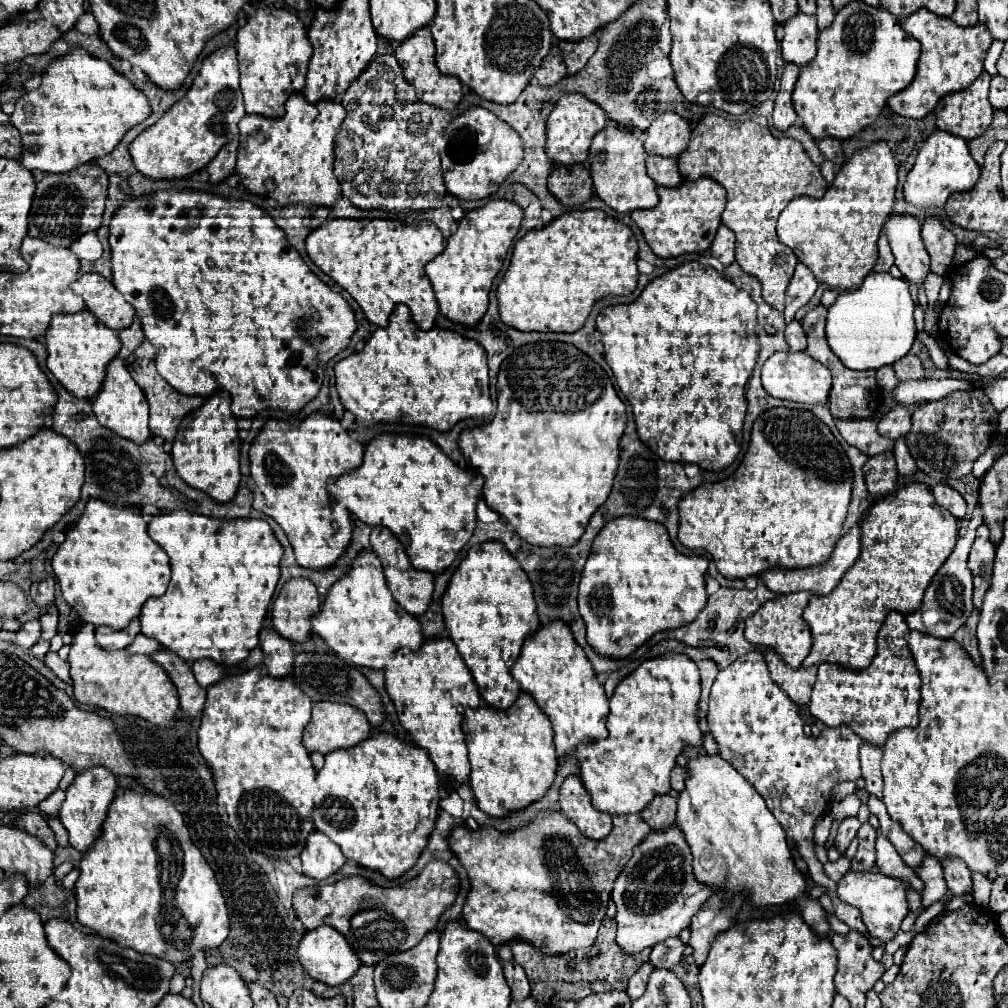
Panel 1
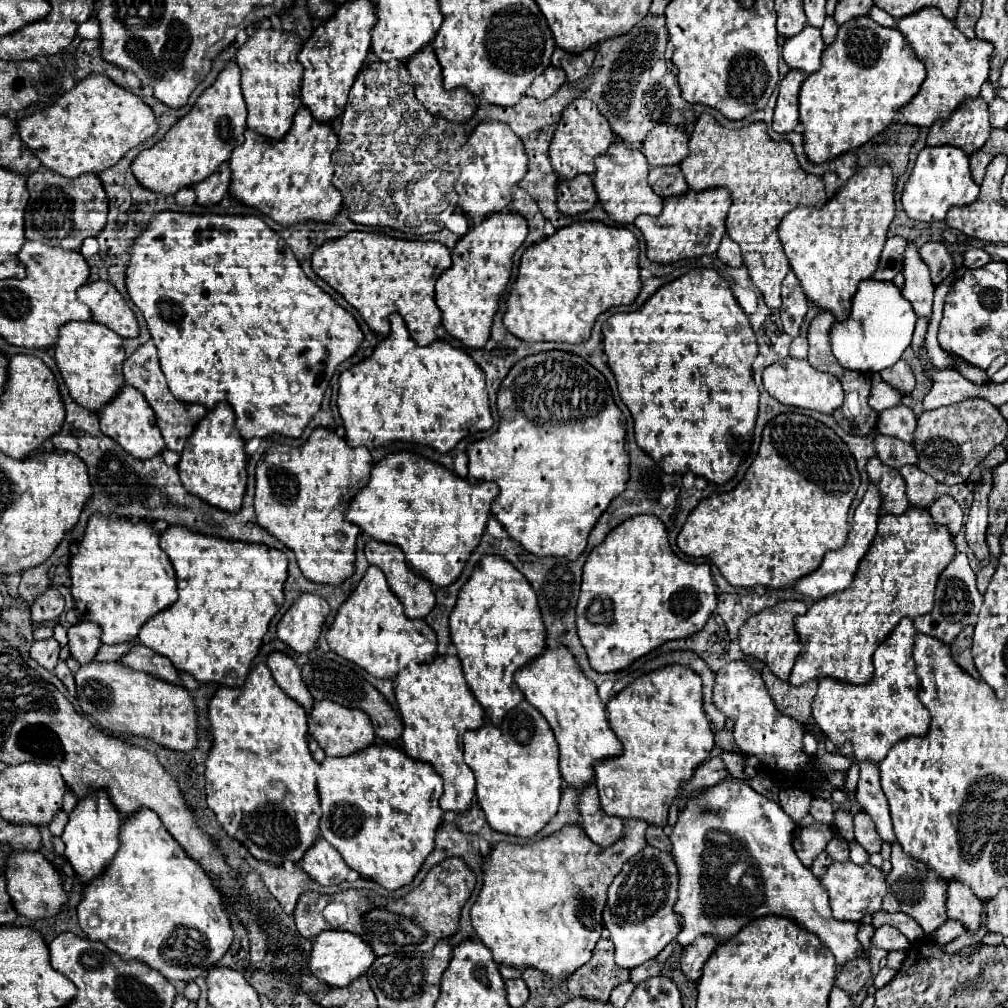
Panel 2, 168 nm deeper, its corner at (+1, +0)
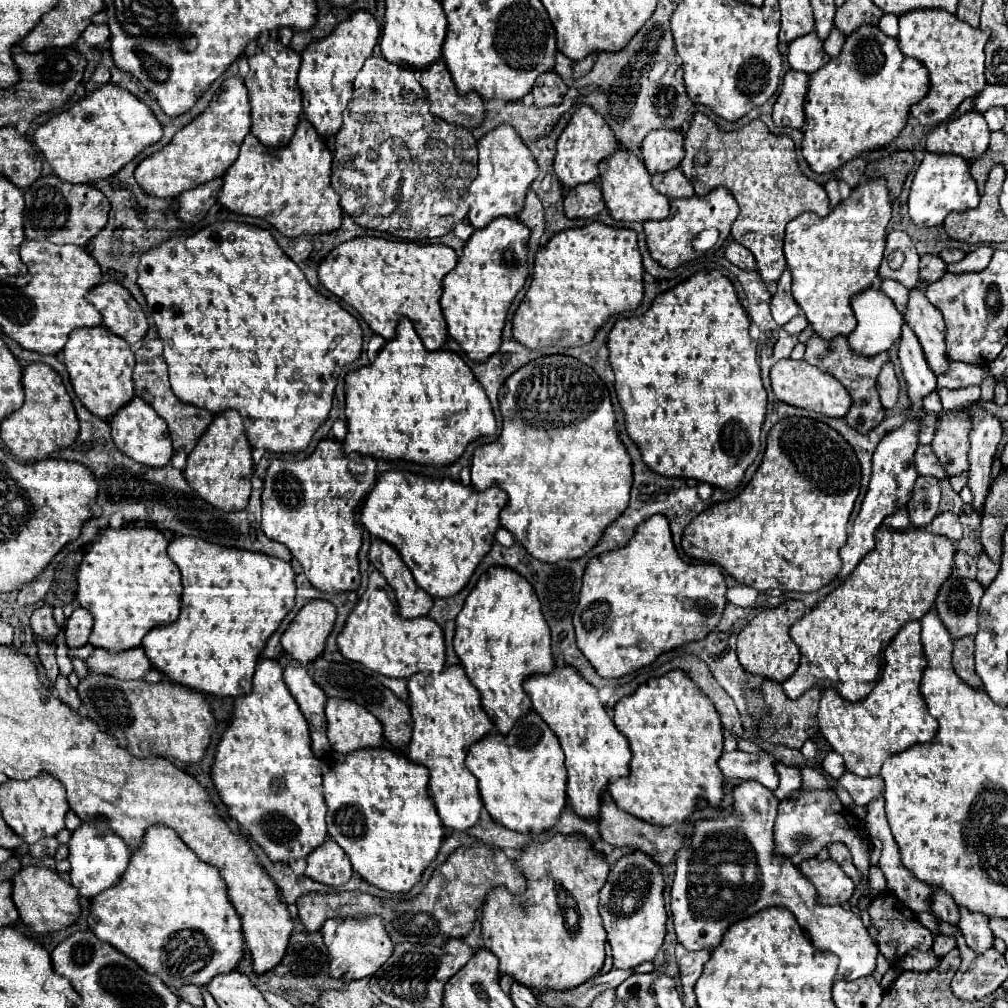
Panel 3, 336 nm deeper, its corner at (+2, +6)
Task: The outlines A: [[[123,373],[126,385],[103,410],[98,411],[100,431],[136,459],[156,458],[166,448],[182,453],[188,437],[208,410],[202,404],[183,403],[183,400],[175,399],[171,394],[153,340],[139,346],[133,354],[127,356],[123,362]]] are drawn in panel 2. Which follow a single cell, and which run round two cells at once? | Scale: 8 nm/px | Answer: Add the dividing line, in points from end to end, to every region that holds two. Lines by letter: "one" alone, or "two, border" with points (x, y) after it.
A: two, border (126, 385), (133, 386), (153, 411), (156, 425), (166, 447)

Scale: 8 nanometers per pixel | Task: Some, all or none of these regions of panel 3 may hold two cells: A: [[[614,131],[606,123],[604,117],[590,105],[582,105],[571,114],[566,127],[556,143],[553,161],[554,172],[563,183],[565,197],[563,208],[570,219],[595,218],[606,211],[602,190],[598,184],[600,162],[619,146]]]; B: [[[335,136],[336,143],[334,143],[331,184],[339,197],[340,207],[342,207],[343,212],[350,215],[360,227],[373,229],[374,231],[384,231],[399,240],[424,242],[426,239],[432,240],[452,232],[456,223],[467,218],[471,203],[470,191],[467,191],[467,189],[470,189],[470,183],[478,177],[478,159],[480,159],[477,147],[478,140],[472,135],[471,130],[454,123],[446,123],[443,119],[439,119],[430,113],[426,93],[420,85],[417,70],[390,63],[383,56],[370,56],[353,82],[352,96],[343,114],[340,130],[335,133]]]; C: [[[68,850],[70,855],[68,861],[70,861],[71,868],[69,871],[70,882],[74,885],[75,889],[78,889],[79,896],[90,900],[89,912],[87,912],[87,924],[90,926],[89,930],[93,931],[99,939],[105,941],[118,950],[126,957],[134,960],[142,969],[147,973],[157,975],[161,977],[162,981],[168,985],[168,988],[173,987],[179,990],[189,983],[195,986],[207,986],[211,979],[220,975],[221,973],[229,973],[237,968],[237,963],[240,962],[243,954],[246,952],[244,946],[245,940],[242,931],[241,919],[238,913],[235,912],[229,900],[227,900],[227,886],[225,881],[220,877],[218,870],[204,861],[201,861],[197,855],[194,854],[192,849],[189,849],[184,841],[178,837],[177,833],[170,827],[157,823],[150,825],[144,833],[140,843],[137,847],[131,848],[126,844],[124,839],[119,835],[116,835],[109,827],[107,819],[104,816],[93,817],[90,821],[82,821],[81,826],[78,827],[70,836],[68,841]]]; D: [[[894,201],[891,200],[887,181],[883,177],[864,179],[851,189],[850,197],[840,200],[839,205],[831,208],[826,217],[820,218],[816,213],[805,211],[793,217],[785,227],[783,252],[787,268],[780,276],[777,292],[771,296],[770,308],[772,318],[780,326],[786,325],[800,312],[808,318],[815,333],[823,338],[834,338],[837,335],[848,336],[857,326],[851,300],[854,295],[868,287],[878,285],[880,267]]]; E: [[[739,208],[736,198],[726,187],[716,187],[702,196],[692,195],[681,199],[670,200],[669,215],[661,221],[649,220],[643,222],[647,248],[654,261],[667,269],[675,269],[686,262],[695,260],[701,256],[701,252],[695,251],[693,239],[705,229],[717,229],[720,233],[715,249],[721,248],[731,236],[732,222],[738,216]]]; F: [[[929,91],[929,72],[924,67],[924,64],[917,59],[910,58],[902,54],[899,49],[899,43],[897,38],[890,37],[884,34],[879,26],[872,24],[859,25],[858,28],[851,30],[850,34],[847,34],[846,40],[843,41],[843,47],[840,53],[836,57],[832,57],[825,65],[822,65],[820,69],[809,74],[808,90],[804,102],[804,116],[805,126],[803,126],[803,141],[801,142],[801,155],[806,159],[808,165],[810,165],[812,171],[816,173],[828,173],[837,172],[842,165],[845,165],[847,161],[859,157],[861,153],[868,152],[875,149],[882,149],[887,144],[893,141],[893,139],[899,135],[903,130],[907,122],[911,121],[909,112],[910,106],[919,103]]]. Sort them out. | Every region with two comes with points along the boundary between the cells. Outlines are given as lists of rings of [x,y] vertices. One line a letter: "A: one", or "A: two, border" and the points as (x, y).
A: two, border (597, 181), (582, 182), (566, 189)
B: one
C: two, border (131, 848), (127, 864), (119, 879), (98, 892), (90, 900)
D: two, border (786, 268), (790, 274), (791, 295), (801, 311)
E: one
F: one

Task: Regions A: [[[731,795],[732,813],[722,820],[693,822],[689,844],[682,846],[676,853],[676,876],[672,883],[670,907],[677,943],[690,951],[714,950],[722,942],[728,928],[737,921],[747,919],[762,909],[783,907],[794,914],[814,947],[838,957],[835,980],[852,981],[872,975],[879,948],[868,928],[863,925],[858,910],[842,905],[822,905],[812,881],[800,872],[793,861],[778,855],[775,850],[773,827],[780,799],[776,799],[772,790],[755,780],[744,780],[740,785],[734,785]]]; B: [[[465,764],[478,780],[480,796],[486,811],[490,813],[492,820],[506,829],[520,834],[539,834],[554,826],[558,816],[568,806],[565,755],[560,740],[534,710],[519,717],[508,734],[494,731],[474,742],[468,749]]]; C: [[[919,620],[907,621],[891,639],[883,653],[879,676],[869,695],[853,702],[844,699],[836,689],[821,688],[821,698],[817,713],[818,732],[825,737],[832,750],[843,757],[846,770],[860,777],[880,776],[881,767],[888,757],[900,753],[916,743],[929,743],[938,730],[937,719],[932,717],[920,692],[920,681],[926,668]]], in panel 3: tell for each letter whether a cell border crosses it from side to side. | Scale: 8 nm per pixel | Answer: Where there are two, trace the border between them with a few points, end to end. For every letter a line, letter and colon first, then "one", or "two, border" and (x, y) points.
A: one
B: one
C: one

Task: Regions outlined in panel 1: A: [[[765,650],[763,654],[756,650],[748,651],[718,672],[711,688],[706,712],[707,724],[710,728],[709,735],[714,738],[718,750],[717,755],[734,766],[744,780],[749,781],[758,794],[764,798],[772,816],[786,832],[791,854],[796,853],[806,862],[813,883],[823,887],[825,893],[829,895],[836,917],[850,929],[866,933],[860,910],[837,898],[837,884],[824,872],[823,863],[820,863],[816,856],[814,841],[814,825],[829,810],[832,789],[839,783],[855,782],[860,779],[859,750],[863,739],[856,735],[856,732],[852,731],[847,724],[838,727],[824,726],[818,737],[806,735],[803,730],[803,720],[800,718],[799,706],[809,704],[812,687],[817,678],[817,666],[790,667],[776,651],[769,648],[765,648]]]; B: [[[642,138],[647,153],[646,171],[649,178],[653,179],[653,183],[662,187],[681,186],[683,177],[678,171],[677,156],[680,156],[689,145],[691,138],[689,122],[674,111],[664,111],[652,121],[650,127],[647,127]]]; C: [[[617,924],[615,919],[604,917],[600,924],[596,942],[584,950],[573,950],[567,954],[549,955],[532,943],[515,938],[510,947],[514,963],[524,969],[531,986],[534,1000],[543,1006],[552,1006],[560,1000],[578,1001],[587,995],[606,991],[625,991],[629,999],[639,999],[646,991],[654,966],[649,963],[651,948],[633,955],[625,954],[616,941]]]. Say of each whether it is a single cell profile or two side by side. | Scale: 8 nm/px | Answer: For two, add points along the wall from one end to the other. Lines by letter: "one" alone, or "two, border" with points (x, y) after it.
A: two, border (763, 654), (769, 676), (798, 706)
B: two, border (647, 154), (659, 154), (676, 158)
C: two, border (648, 961), (628, 979), (626, 991)

